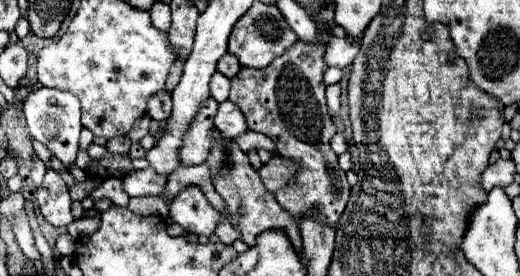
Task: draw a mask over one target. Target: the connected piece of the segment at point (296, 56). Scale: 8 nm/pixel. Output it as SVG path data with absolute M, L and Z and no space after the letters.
M314 18L320 36L312 42L298 40L292 50L286 50L272 66L264 70L242 68L232 78L228 100L234 102L248 124L248 130L262 132L276 142L276 150L282 158L292 160L298 166L298 174L292 184L274 192L276 200L288 214L300 222L310 216L322 224L336 226L340 214L346 208L350 196L350 184L346 172L338 166L338 156L330 148L330 140L336 134L336 126L326 106L326 84L322 80L328 64L324 62L324 50L328 42L328 24Z

